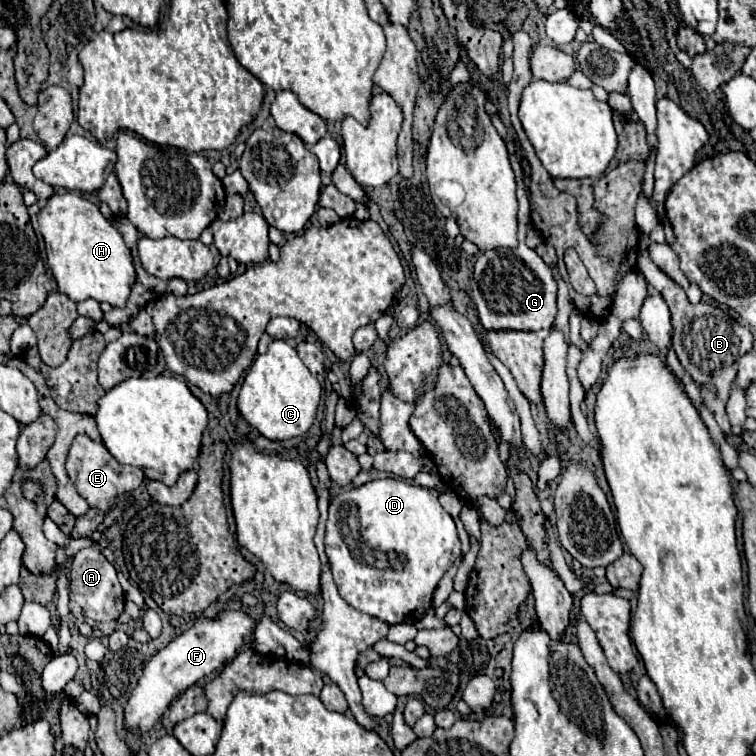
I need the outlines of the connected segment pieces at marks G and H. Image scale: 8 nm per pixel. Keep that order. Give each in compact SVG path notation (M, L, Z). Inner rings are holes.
M518 221L518 247L512 249L490 249L478 255L474 263L474 281L472 301L478 307L478 319L484 329L524 329L524 331L540 331L550 329L556 317L556 281L550 273L550 267L524 243L526 231L530 229L530 221Z
M56 191L46 205L38 213L38 231L44 237L46 253L48 253L48 267L58 283L60 293L66 293L72 301L96 299L108 301L112 307L124 307L130 295L130 287L134 285L136 273L132 265L132 255L118 229L100 213L98 205L88 201L78 191Z

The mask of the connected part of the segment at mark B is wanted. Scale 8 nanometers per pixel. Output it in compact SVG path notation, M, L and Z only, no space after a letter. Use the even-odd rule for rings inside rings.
M640 251L638 253L638 269L644 273L644 277L648 279L648 283L652 287L656 287L670 311L672 311L672 325L674 325L674 349L676 349L676 355L680 359L680 363L684 365L684 369L690 373L690 377L696 381L696 385L702 385L704 383L714 383L718 387L718 395L710 395L706 389L702 389L702 395L704 395L704 401L708 405L708 409L714 413L722 433L728 437L732 433L732 427L730 427L730 421L726 417L726 411L724 411L724 405L728 401L728 395L732 391L732 385L736 381L736 365L738 365L738 359L752 349L752 333L748 327L740 325L736 319L732 319L726 311L722 311L720 307L712 305L712 303L696 303L692 305L686 297L686 291L676 285L676 281L672 281L666 273L660 273L660 269L656 269L656 265L652 265L652 259L648 257L648 251Z

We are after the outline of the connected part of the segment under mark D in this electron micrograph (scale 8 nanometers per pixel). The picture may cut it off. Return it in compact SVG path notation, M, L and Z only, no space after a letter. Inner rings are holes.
M378 479L362 487L346 489L330 501L326 555L338 593L350 607L388 625L416 623L432 607L432 593L438 581L460 557L460 539L454 519L438 503L438 491L400 479Z

